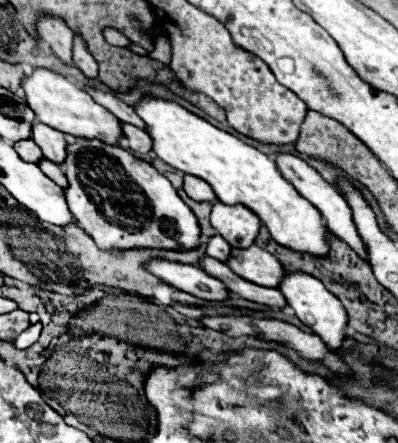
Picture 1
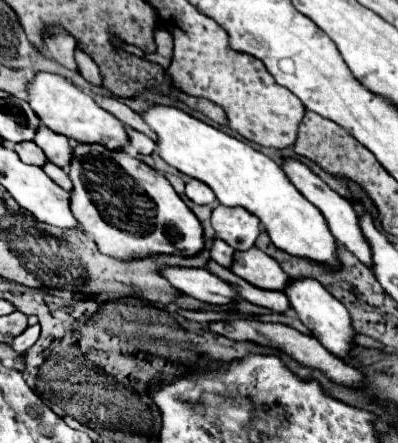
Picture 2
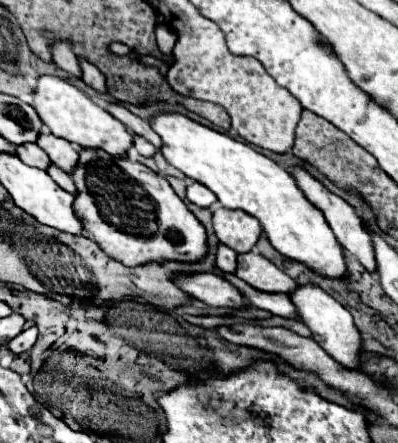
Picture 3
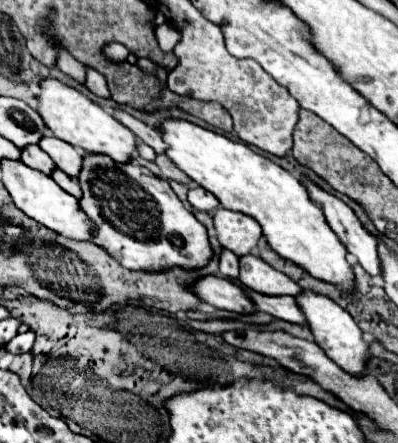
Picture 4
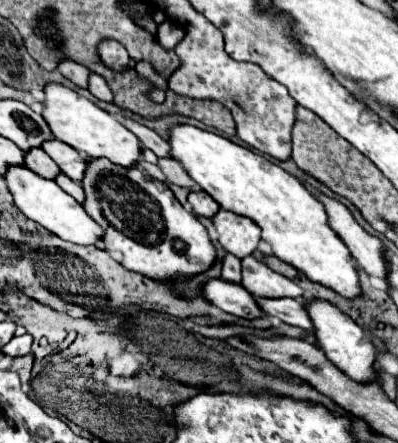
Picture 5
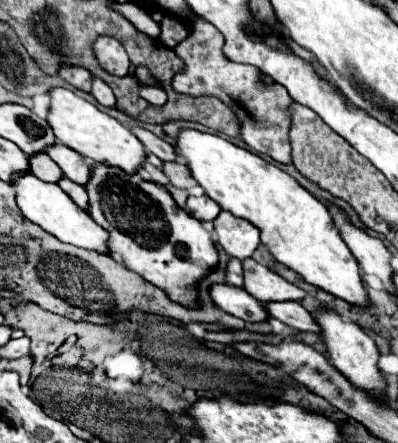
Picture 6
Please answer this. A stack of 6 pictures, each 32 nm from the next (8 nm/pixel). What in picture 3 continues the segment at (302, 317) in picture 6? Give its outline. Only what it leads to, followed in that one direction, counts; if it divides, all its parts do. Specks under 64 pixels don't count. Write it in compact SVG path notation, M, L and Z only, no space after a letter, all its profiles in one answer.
M214 268L216 274L220 274L222 278L226 278L230 284L234 284L242 296L252 304L252 306L258 306L258 308L264 308L272 314L278 314L278 316L284 316L284 318L290 318L290 316L298 316L296 314L296 308L290 300L288 294L274 294L274 292L260 292L256 288L250 288L244 280L240 280L238 276L232 276L228 272L222 272L220 268Z

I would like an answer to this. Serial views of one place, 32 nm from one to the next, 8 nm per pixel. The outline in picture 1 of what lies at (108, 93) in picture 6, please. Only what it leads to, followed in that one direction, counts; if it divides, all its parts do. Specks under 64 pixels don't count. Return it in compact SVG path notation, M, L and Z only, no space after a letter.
M74 34L72 62L74 62L88 78L96 78L96 76L98 76L98 64L96 64L96 60L92 58L92 54L88 52L88 46L86 46L84 38L80 38L80 34Z

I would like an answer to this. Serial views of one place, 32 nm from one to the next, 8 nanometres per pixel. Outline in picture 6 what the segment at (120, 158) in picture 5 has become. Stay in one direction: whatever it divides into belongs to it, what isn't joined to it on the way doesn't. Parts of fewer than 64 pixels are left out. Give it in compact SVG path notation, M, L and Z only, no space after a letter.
M52 88L48 90L48 96L50 108L46 120L60 144L92 158L94 162L108 162L112 166L118 166L124 172L136 172L142 166L142 162L146 160L146 148L116 118L108 116L106 112L98 110L92 102L76 96L72 90L66 88Z

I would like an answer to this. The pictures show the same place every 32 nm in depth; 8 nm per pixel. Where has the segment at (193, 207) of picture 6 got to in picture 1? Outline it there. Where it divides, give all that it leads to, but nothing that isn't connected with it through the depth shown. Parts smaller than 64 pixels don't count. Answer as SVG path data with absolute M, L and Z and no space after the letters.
M184 174L184 192L198 202L214 202L216 200L212 186L206 180L190 176L190 174Z

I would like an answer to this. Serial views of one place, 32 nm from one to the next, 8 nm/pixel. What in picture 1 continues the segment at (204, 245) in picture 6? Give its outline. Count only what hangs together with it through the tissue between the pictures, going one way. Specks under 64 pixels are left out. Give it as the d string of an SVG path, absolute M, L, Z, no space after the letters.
M32 122L32 140L40 146L44 158L60 164L64 160L64 148L66 148L66 160L60 164L68 178L68 186L64 188L64 196L68 202L70 212L74 214L76 224L88 232L100 248L108 250L124 250L124 248L196 248L200 226L194 216L194 212L182 202L174 186L146 160L140 160L132 156L128 150L124 150L118 144L106 144L102 140L84 140L76 138L74 144L68 144L66 134L56 132L56 128L50 128L42 122Z

